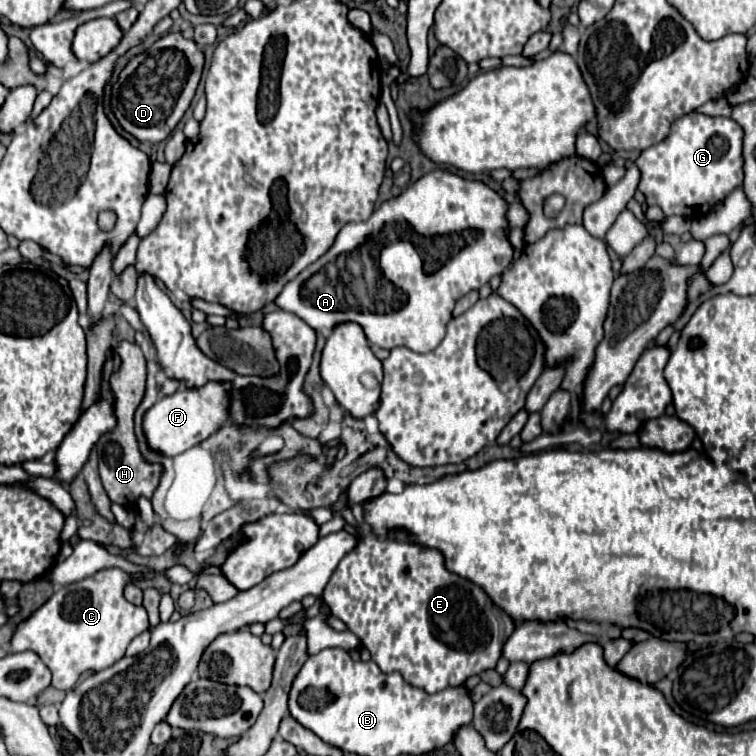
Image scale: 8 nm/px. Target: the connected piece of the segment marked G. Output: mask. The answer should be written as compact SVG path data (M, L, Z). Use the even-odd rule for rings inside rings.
M691 112L671 124L669 136L665 140L645 148L635 160L635 166L641 172L639 190L643 192L647 206L659 206L667 216L677 214L693 218L707 214L719 202L723 202L737 186L743 184L743 128L733 118Z

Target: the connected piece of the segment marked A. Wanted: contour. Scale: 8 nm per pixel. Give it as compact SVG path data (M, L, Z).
M437 168L409 184L399 196L383 202L369 220L345 224L333 248L289 282L275 304L303 318L313 330L331 330L333 324L351 320L363 326L371 344L387 350L405 346L427 354L445 338L455 302L471 290L481 290L483 284L511 264L513 246L509 242L507 208L505 198L481 180L467 180Z

